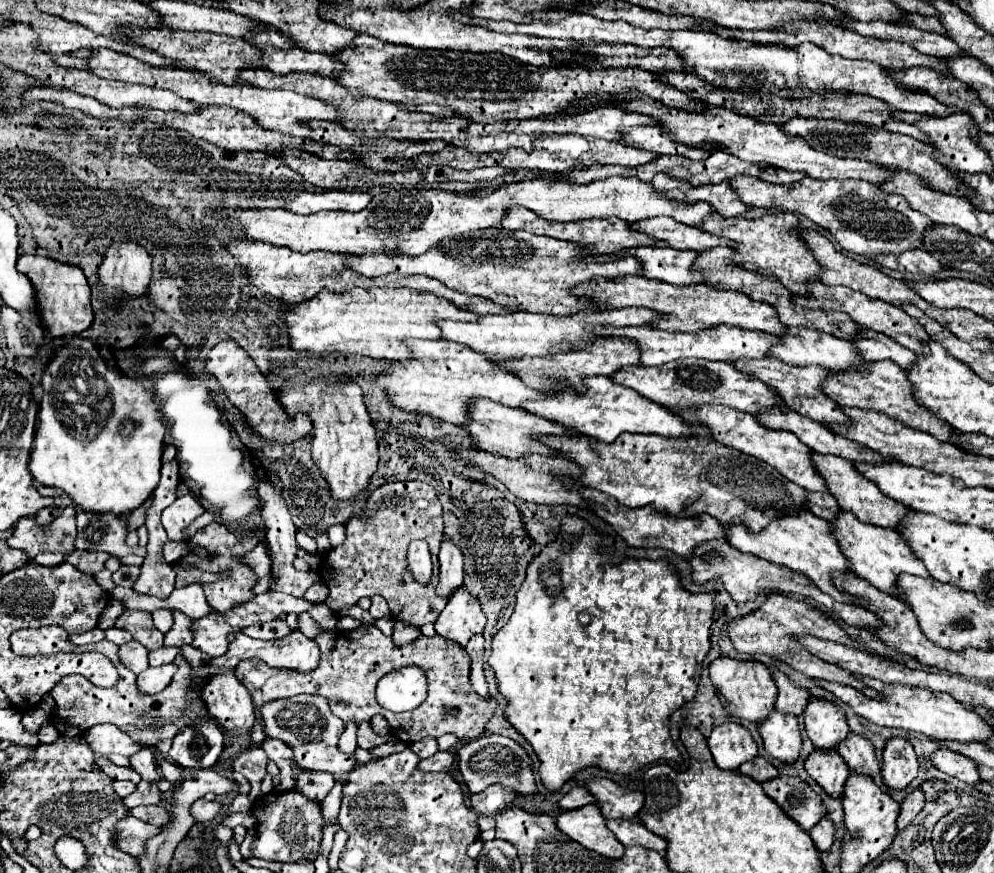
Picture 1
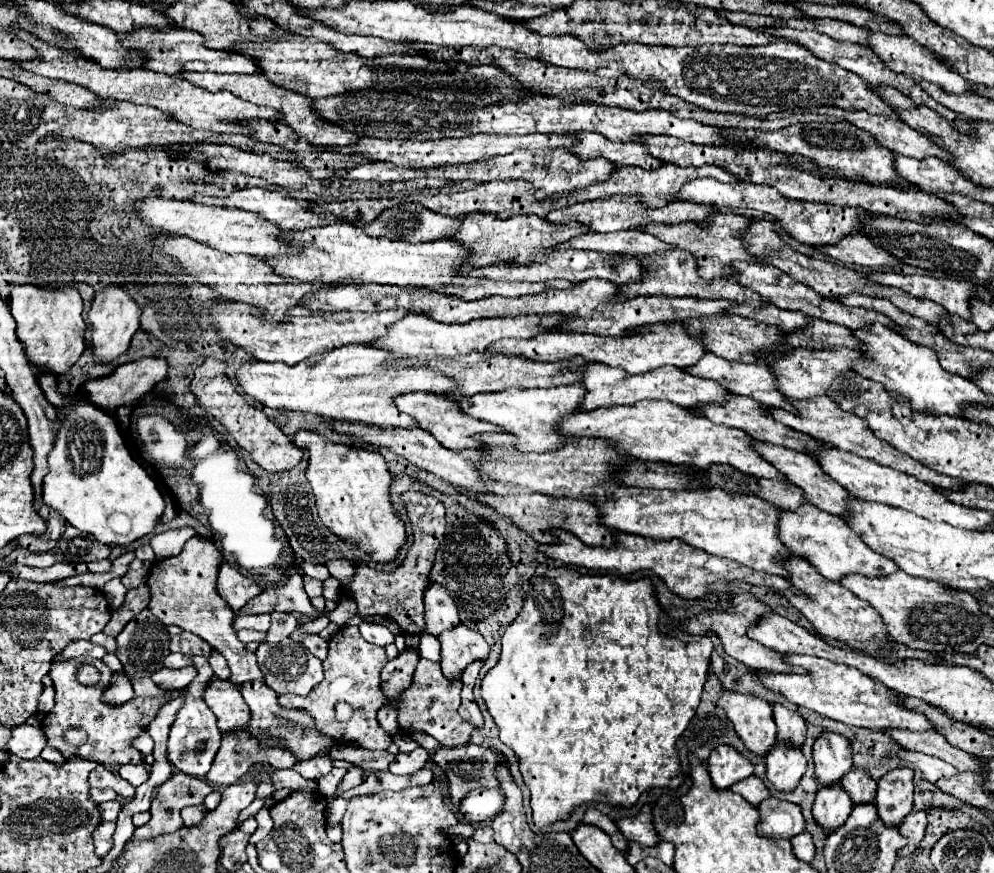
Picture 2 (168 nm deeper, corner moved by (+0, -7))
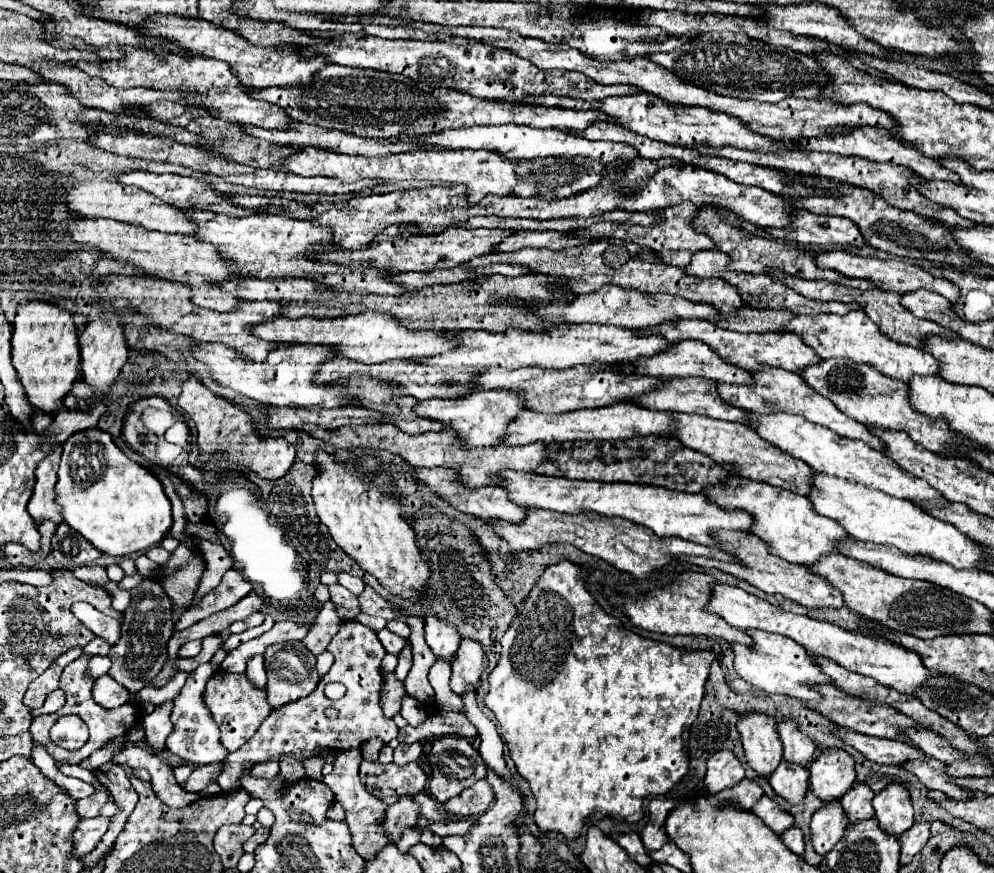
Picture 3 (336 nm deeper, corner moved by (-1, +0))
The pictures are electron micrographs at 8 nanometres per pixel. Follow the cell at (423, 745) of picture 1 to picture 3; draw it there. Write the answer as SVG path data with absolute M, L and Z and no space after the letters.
M399 743L399 747L395 747L395 753L393 753L393 761L397 765L407 765L411 761L417 761L421 755L421 745L419 743L413 743L413 745L405 745L405 743Z

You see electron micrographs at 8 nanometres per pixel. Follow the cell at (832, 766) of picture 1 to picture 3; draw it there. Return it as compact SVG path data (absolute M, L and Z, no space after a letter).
M841 801L823 803L811 817L811 841L819 855L825 855L833 849L837 839L841 839L849 819L845 817L845 809Z

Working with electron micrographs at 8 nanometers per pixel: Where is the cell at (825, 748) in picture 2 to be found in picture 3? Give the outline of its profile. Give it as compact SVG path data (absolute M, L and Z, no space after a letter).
M837 747L821 751L821 755L811 763L811 789L821 801L841 799L855 783L855 761L853 757Z

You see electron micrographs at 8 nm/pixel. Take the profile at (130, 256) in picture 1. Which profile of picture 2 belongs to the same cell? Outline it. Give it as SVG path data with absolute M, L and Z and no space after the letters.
M108 286L96 292L88 318L92 326L92 340L90 340L92 354L94 354L94 362L98 364L108 364L118 356L122 356L128 350L132 336L140 328L140 308L120 286Z

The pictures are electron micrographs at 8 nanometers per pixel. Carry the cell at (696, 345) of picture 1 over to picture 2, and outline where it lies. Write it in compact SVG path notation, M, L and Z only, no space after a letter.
M652 324L652 328L636 328L632 336L620 338L604 338L594 334L564 334L564 332L546 332L528 340L500 340L486 348L486 356L502 354L502 356L524 356L536 362L556 362L570 360L572 356L580 356L588 362L600 362L606 366L624 368L630 374L644 374L656 370L660 366L678 366L686 368L696 364L704 356L704 344L692 336L688 336L680 324Z

